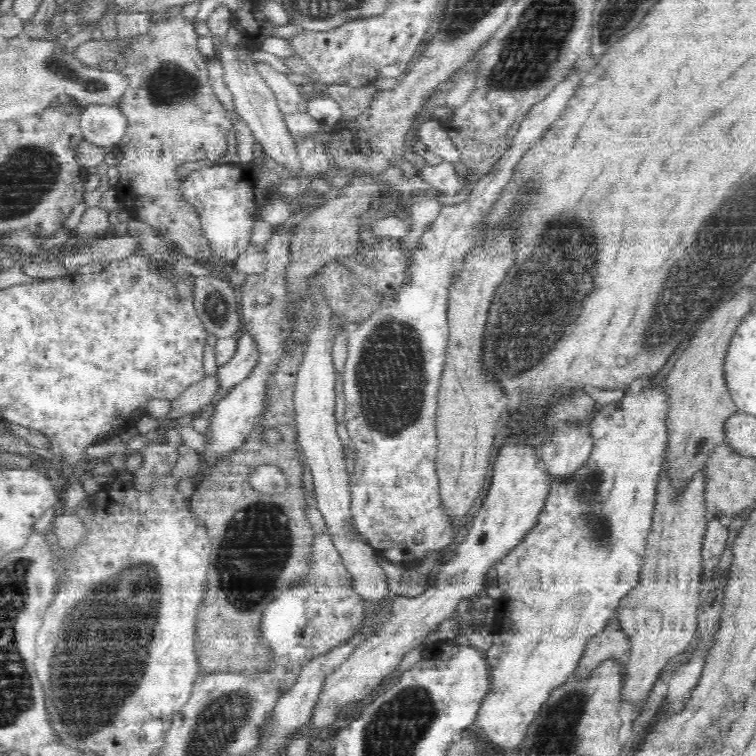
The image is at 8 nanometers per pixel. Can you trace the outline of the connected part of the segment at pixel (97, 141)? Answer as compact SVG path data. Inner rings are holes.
M92 106L84 108L79 125L84 141L110 152L122 141L126 119L118 108Z

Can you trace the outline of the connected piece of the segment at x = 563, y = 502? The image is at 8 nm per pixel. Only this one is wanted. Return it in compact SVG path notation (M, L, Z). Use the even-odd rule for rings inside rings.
M662 386L652 387L652 390L642 392L642 394L630 394L628 391L624 402L620 406L616 406L616 408L606 406L606 408L599 409L597 414L588 422L591 449L586 462L574 474L574 478L572 478L572 482L568 486L555 486L555 484L551 486L550 494L548 494L545 502L546 506L544 506L544 510L542 510L542 514L540 514L540 518L538 518L538 522L536 522L532 532L530 532L529 536L526 536L526 540L520 546L514 548L512 553L495 567L498 580L497 588L503 591L503 596L495 602L496 616L491 622L493 645L484 654L487 666L490 668L489 676L492 676L492 678L490 678L491 684L480 711L477 712L474 722L466 728L469 740L475 740L477 744L485 744L491 750L495 750L494 753L497 754L508 755L511 751L516 750L521 742L525 740L527 730L532 725L532 722L538 718L540 710L553 696L554 690L558 690L569 680L590 639L607 628L614 618L613 614L618 608L620 599L627 596L628 592L634 589L634 582L638 582L638 572L640 572L638 562L642 562L642 556L644 556L645 538L650 530L657 484L661 476L659 456L665 441L665 432L663 432L664 417L665 396L663 396Z

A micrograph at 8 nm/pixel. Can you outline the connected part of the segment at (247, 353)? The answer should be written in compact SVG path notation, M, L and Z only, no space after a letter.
M241 329L234 356L224 366L218 368L223 394L248 379L259 361L258 341L250 331Z

